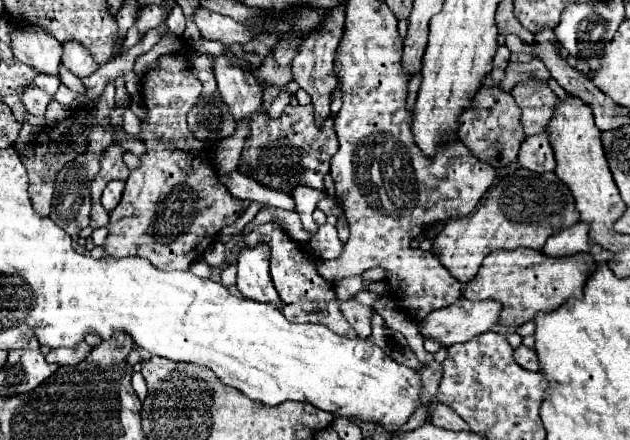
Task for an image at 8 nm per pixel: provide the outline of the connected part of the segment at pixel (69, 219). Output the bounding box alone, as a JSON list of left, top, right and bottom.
[51,126,145,234]

